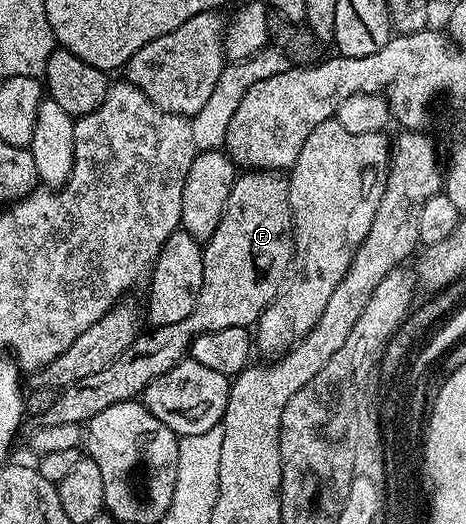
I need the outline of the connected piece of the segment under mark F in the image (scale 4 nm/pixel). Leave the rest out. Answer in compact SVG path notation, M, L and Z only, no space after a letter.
M247 170L235 178L232 193L228 193L228 201L224 205L224 217L220 217L220 225L216 225L216 233L205 240L202 248L204 261L204 281L200 285L200 297L196 297L196 309L184 317L184 321L176 321L176 325L164 325L143 330L142 334L108 365L108 369L100 369L100 373L92 373L88 377L80 377L80 381L69 383L61 388L56 405L48 409L48 413L37 416L38 427L48 425L89 424L96 413L104 413L112 405L120 405L120 401L137 400L143 389L156 377L168 373L181 359L187 358L190 345L198 335L220 329L233 327L253 328L264 313L269 303L274 302L287 282L286 270L291 270L295 262L294 253L294 218L290 208L290 184L285 174L276 171Z

